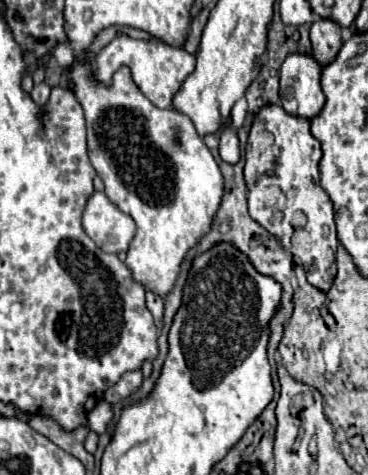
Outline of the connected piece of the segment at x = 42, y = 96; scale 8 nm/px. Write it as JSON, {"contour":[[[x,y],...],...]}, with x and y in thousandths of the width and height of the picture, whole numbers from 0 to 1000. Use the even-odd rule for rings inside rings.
{"contour":[[[106,177],[106,181],[95,181],[95,185],[90,185],[84,206],[95,211],[95,219],[122,223],[122,219],[128,219],[128,211],[133,211],[133,194],[139,194],[139,185],[133,185],[128,177]]]}

